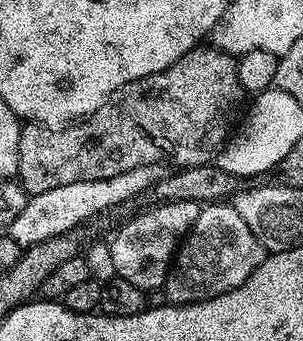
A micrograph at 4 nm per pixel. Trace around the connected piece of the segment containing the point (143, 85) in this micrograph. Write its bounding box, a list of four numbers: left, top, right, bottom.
[18,46,242,196]

